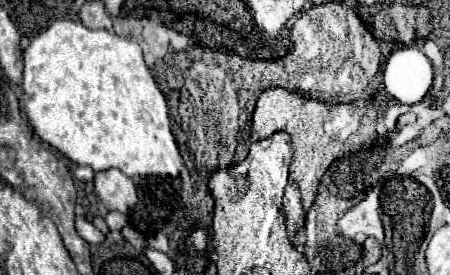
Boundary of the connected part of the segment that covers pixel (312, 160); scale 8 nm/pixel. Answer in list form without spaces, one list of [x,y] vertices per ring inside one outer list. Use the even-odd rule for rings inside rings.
[[[380,65],[378,73],[374,75],[374,79],[370,81],[370,85],[366,89],[364,99],[360,99],[356,103],[326,105],[322,101],[312,101],[308,97],[302,97],[298,93],[290,93],[290,91],[280,89],[280,87],[266,89],[256,101],[256,109],[254,109],[254,117],[252,117],[251,142],[266,139],[276,131],[286,131],[292,137],[294,157],[292,157],[286,193],[284,193],[284,215],[286,215],[288,237],[296,235],[294,243],[297,250],[303,255],[306,241],[308,241],[306,214],[308,215],[307,211],[310,211],[310,207],[316,199],[318,183],[320,183],[322,175],[326,173],[326,169],[330,167],[332,161],[336,161],[338,157],[344,157],[352,151],[350,149],[350,137],[352,135],[400,135],[398,129],[396,129],[398,119],[410,107],[398,103],[386,91],[382,75],[384,73],[382,73],[382,65]],[[374,119],[378,119],[380,125]],[[368,121],[370,121],[370,125],[368,125]],[[294,183],[298,187],[294,187]]]

